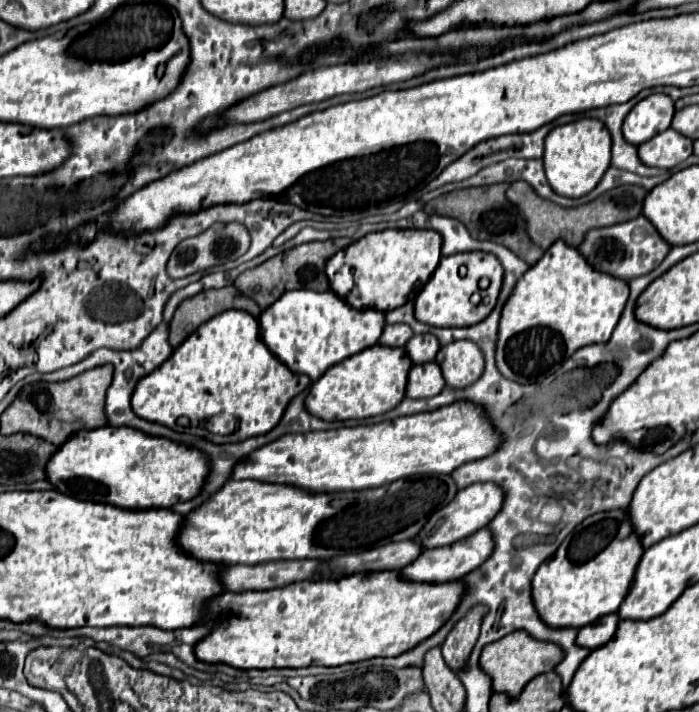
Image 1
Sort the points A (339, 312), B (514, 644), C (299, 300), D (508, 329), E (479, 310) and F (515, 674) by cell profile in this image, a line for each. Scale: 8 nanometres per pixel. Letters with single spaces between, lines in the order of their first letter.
A C
B F
D
E

